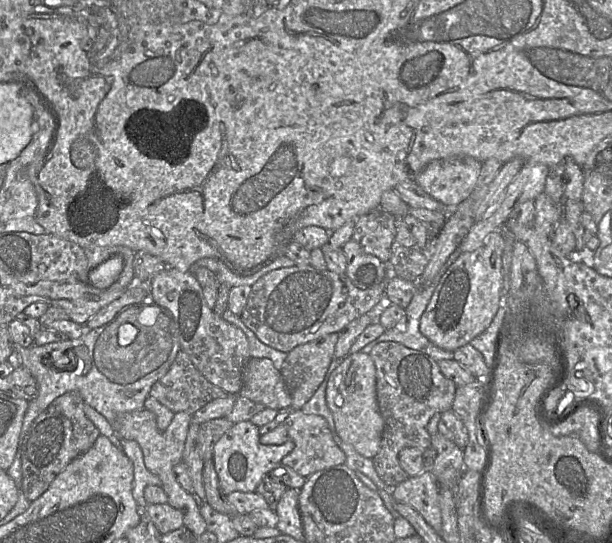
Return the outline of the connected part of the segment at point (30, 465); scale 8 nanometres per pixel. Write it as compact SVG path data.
M77 391L57 397L41 412L28 431L21 431L19 452L21 454L22 492L32 502L40 497L55 477L76 457L88 451L100 432L84 413L84 400Z

